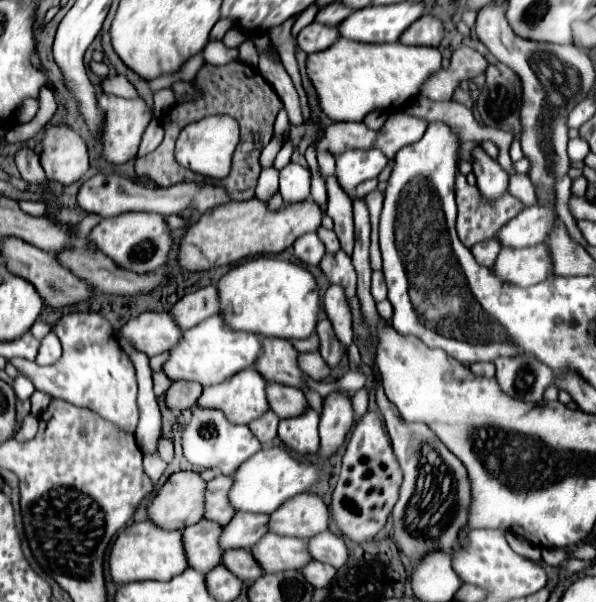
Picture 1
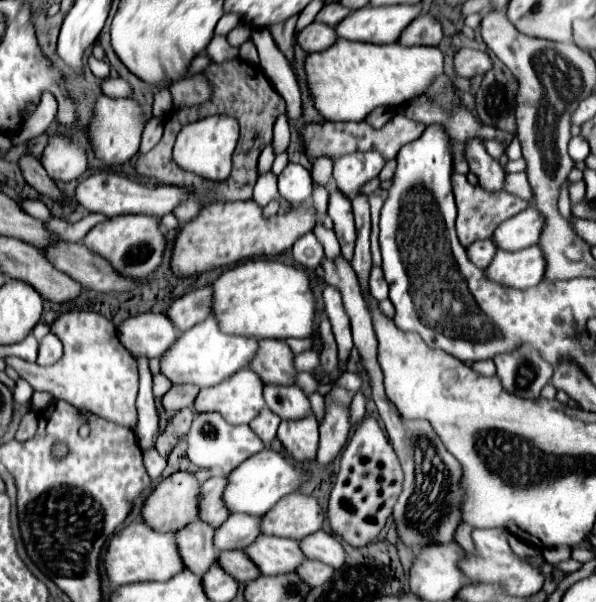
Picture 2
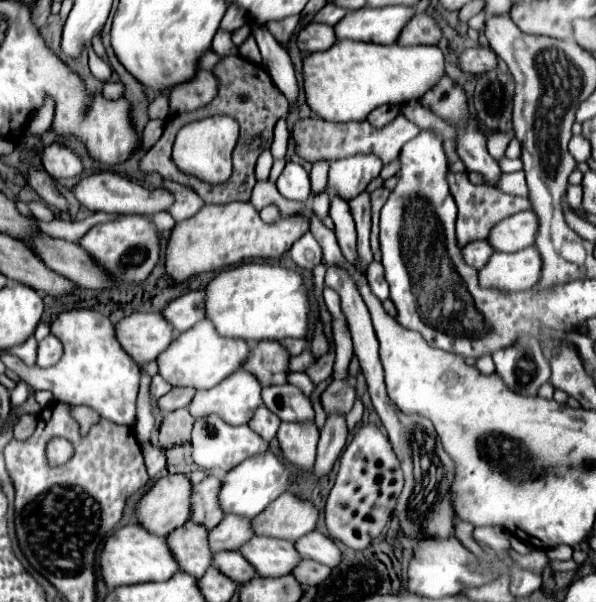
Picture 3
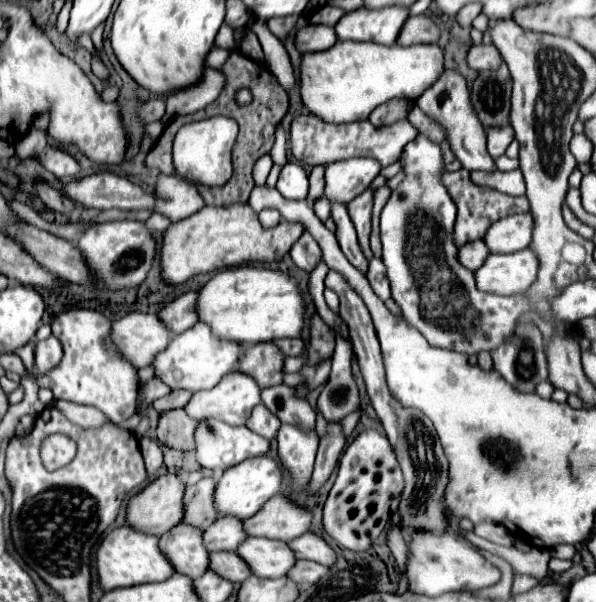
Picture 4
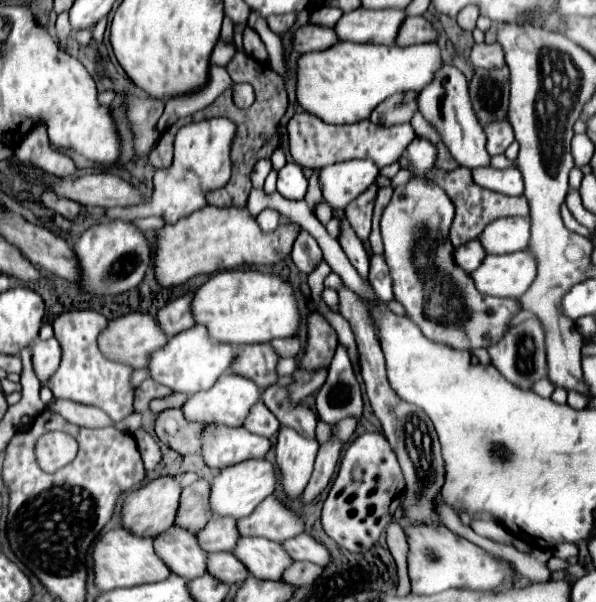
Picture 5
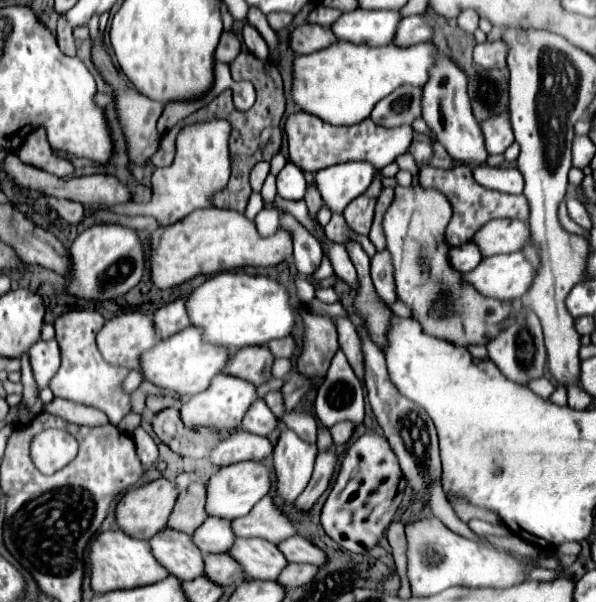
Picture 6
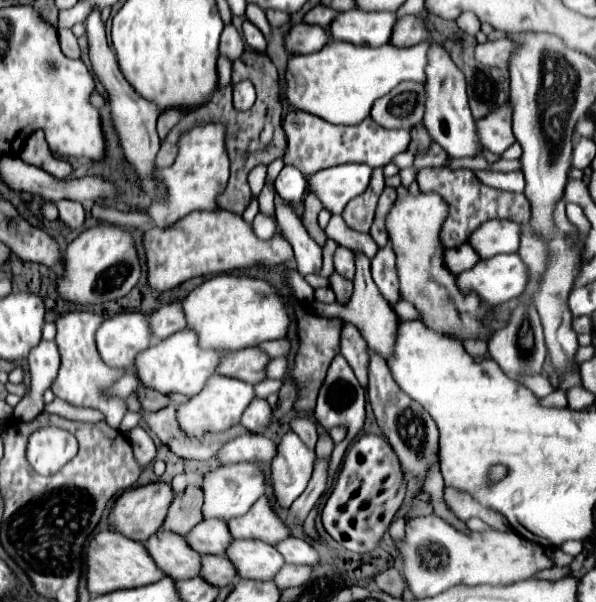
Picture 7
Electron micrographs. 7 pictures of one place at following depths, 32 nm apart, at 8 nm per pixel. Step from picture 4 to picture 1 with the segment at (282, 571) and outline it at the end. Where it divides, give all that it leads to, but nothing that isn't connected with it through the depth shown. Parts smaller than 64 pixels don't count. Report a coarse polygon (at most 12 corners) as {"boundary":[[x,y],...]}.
{"boundary":[[272,532],[250,548],[264,572],[300,570],[306,540]]}

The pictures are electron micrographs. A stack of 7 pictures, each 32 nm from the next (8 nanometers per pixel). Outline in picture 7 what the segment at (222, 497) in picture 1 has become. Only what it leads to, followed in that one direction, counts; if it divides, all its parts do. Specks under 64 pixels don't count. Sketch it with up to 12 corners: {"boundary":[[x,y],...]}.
{"boundary":[[188,486],[174,496],[164,530],[188,534],[204,520],[204,492]]}

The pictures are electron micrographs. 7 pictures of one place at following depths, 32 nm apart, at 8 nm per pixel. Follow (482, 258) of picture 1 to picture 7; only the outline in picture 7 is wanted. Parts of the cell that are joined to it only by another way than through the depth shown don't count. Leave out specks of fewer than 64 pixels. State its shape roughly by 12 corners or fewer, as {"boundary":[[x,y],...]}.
{"boundary":[[470,244],[446,250],[448,268],[456,274],[480,260]]}

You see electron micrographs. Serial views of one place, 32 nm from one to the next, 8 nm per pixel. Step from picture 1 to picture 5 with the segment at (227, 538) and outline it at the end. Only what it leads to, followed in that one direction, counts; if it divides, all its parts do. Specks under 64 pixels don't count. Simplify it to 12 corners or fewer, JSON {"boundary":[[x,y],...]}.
{"boundary":[[214,516],[198,540],[206,552],[232,552],[236,520]]}

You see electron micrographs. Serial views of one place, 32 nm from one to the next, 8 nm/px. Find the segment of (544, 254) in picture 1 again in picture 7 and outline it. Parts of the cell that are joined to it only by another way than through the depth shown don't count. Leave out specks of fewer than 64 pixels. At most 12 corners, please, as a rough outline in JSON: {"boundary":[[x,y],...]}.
{"boundary":[[498,254],[456,276],[490,304],[518,298],[530,280],[520,254]]}

